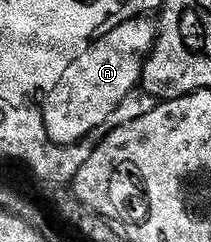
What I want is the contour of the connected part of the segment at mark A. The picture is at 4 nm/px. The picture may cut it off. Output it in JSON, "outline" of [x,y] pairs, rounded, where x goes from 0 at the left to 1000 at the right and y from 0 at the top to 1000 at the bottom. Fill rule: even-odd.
{"outline":[[[701,66],[626,74],[479,136],[422,207],[318,281],[270,355],[223,376],[213,405],[227,409],[209,405],[199,421],[209,525],[256,595],[351,603],[393,591],[469,521],[507,525],[573,430],[611,417],[621,388],[607,384],[668,351],[682,256],[739,186],[749,107],[711,79]]]}

